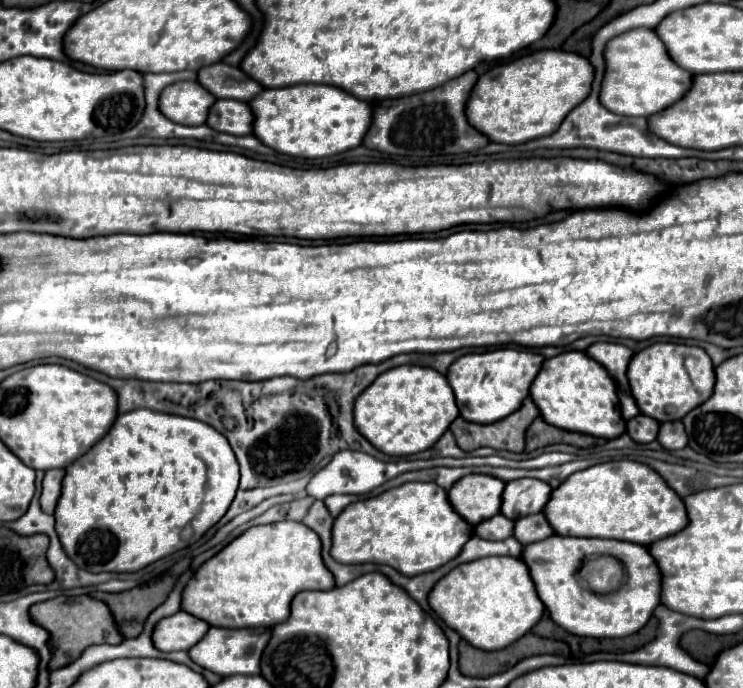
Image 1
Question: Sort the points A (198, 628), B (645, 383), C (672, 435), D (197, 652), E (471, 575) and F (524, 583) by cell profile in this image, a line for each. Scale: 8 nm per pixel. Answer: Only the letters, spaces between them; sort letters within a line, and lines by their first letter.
A
B
C
D
E F

